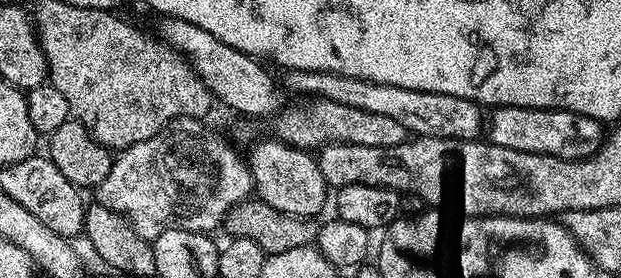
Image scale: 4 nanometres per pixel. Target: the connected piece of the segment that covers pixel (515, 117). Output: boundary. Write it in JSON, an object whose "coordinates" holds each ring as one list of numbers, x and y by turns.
{"coordinates":[[499,106,493,111,492,122,488,124,488,138,500,148,516,148,516,152,532,152,533,154,547,154,557,158,572,158,581,160,598,153,604,141,603,123,576,112,567,110,545,110,544,108,520,108,519,106]]}

